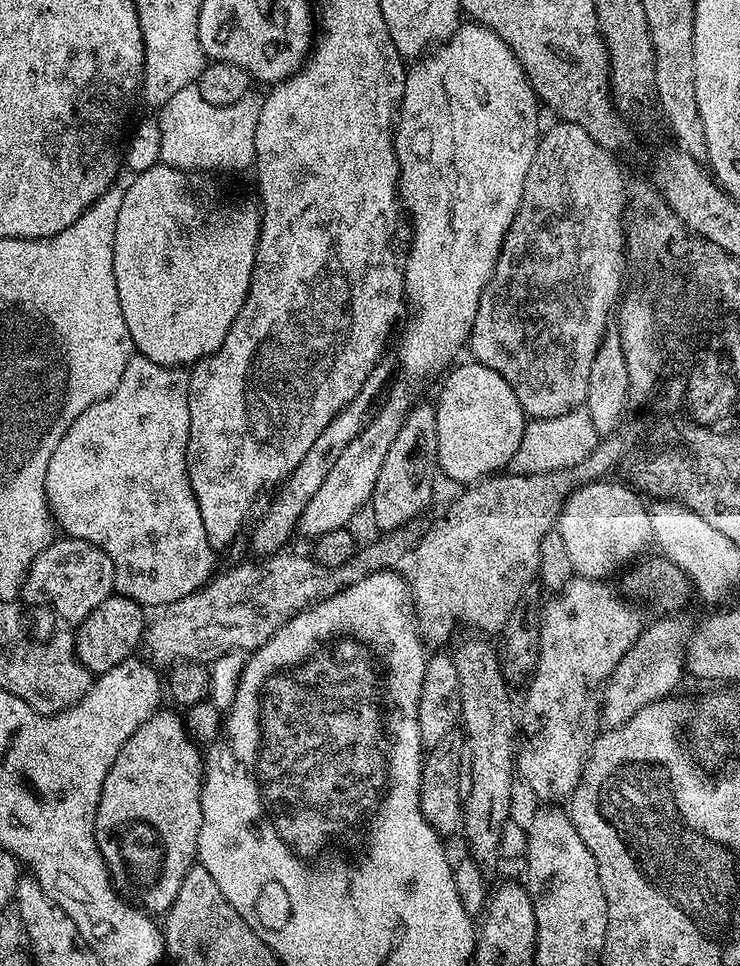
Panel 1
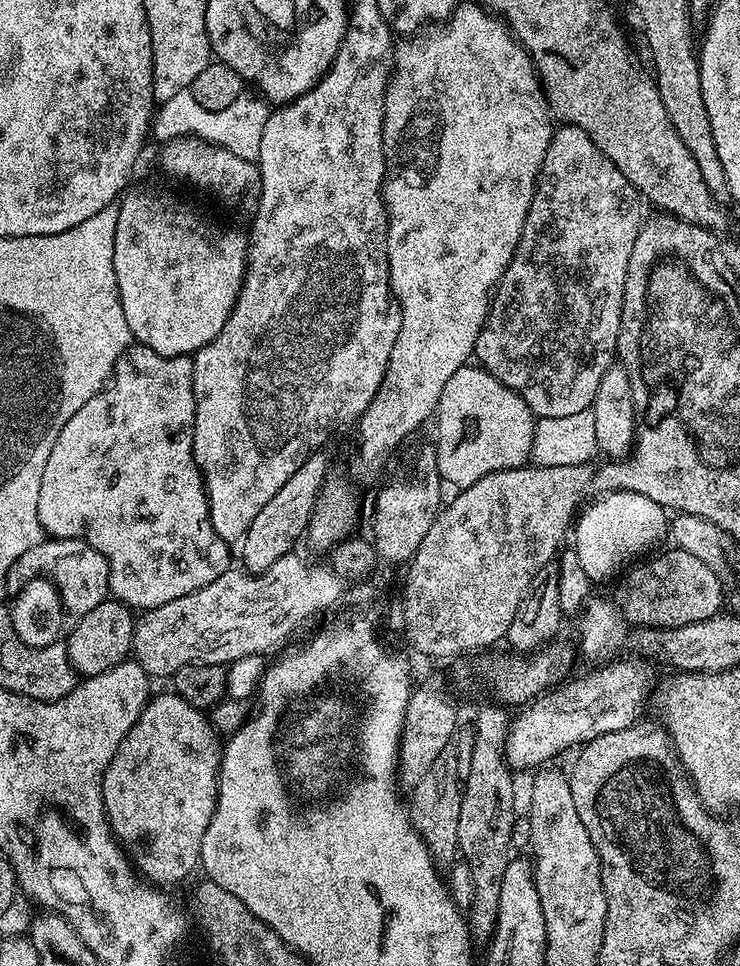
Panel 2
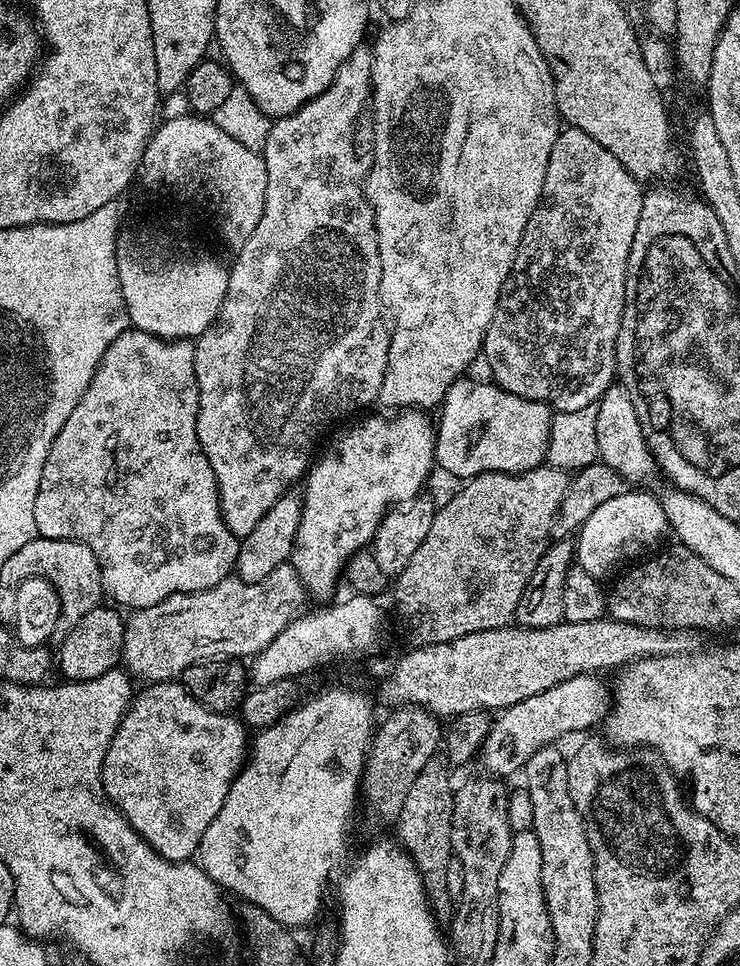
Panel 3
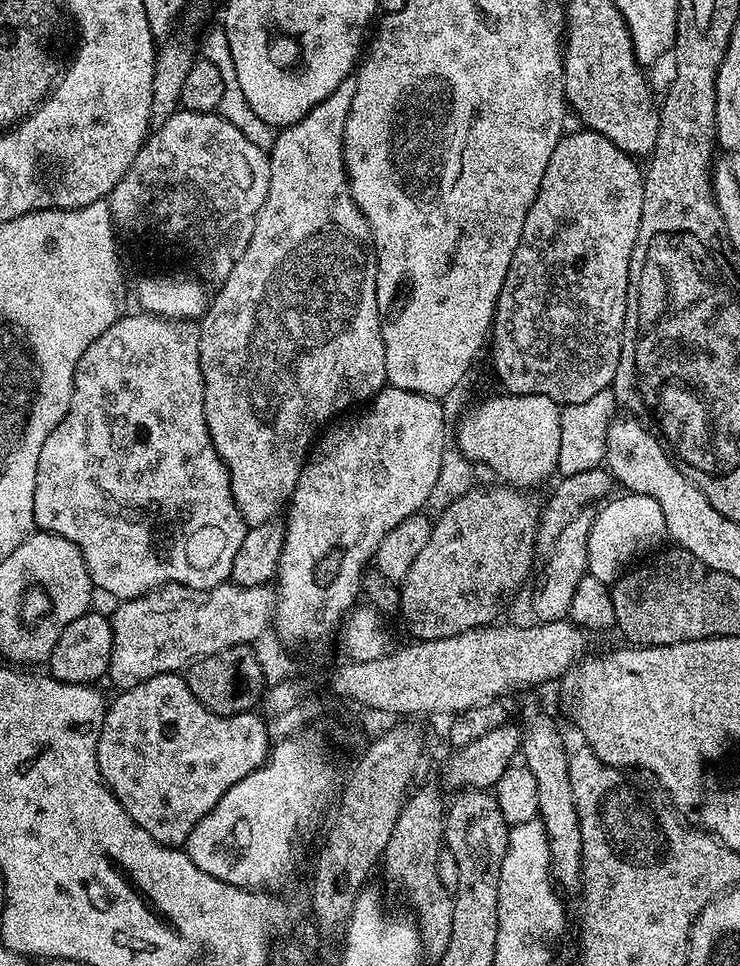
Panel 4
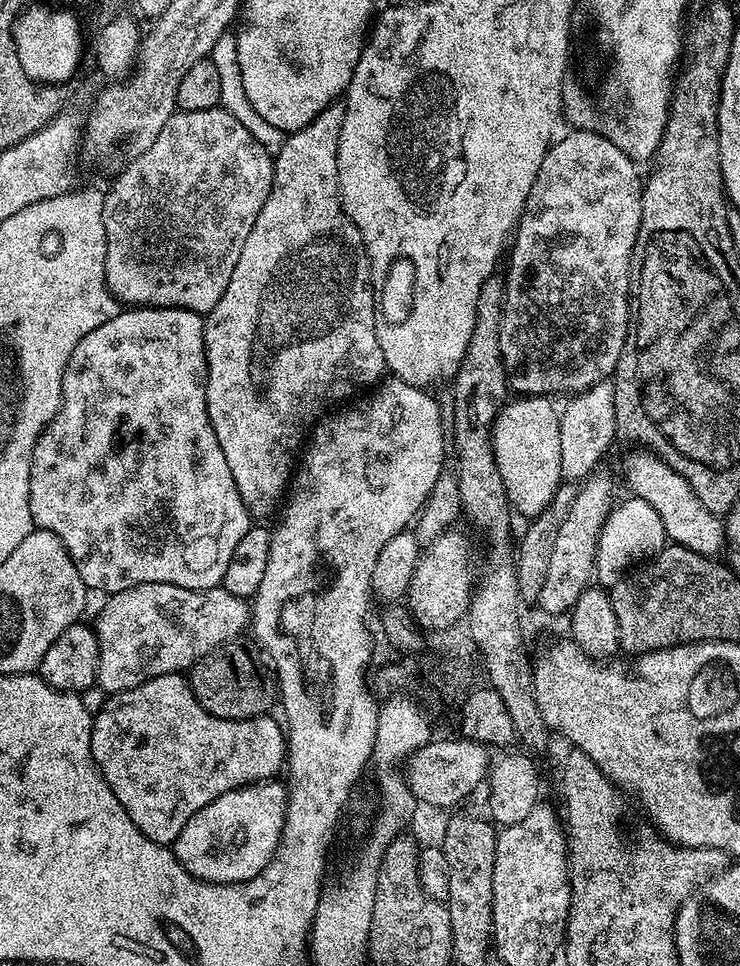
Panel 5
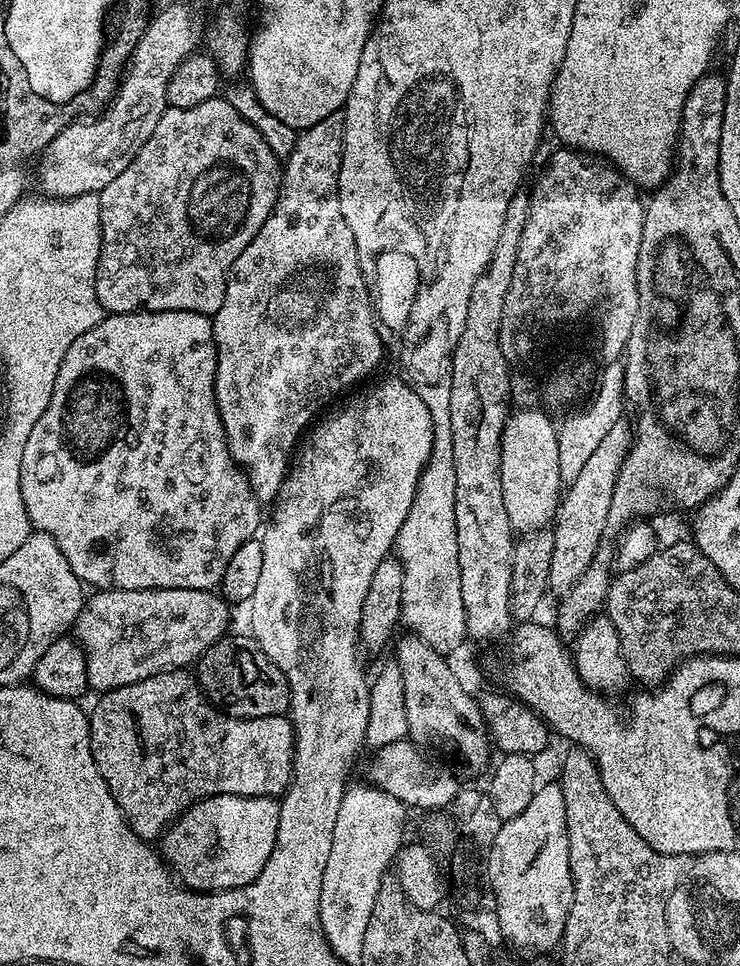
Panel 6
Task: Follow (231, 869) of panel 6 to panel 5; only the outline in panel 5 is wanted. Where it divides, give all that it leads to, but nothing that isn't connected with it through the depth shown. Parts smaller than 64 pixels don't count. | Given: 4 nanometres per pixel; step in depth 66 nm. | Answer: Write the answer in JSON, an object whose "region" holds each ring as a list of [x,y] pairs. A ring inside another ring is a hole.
{"region":[[[273,778],[267,782],[249,784],[247,788],[235,788],[226,794],[222,794],[218,798],[214,798],[214,802],[202,806],[202,810],[198,810],[198,814],[194,814],[194,818],[190,818],[190,822],[186,822],[186,826],[182,826],[182,834],[178,834],[178,838],[176,839],[174,851],[180,865],[182,865],[191,876],[199,880],[205,880],[207,884],[242,884],[245,880],[257,876],[257,874],[270,863],[272,855],[276,853],[276,847],[280,844],[279,837],[282,834],[284,815],[288,809],[288,789],[283,783],[279,784],[278,781],[279,779]]]}

